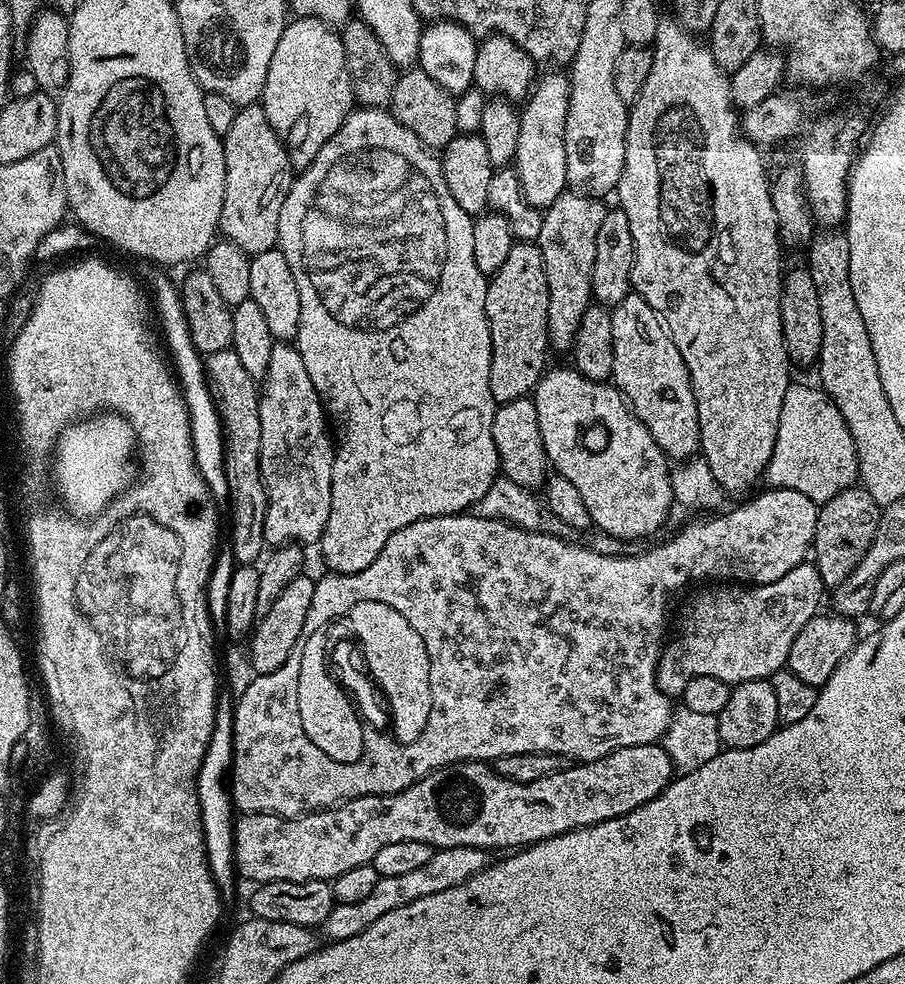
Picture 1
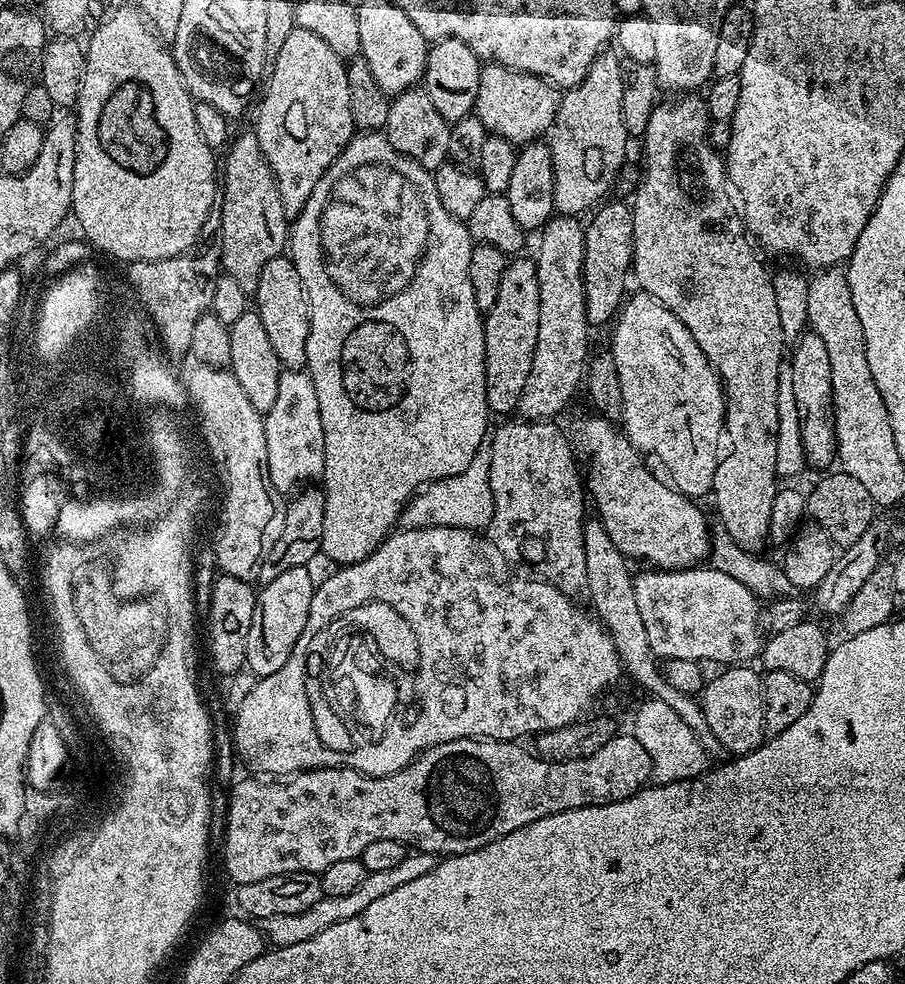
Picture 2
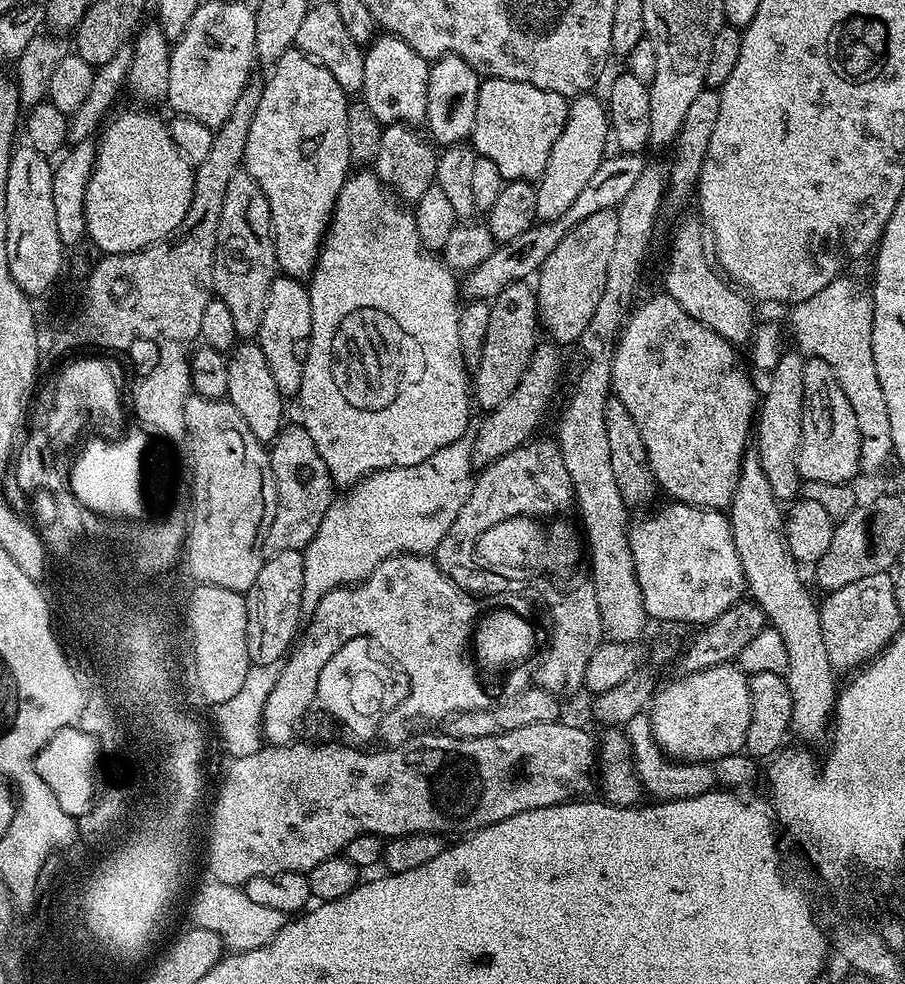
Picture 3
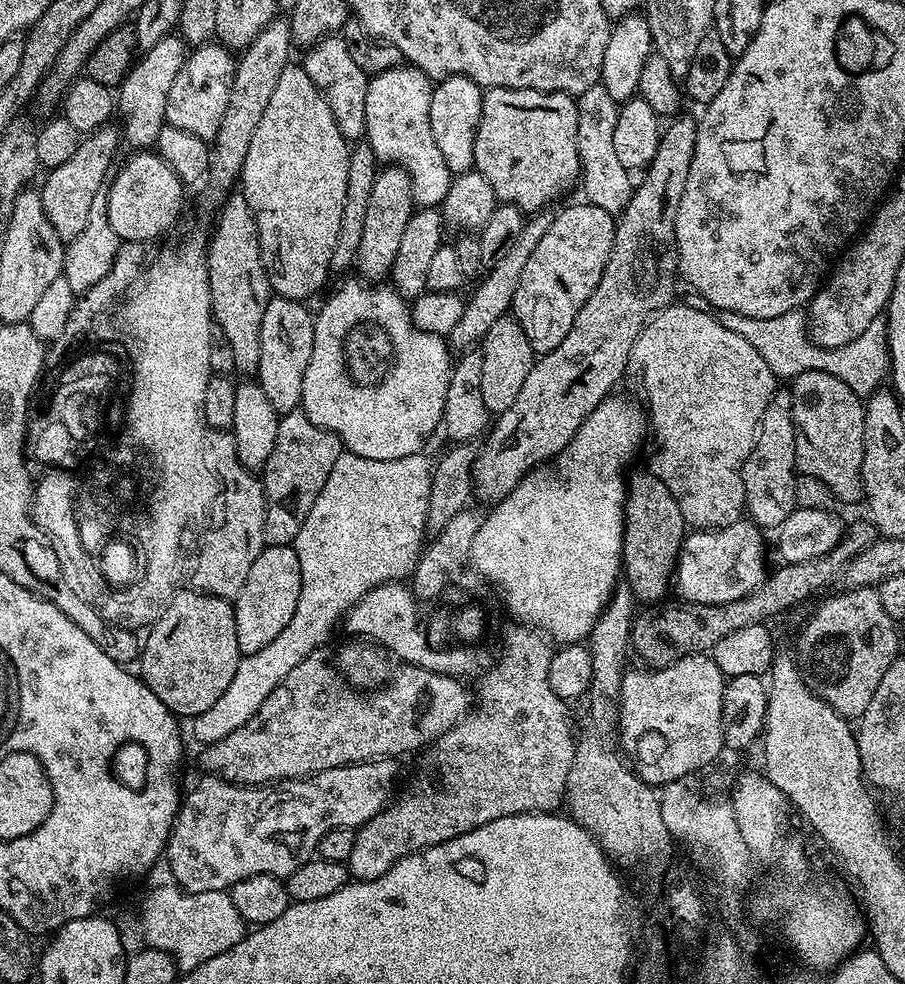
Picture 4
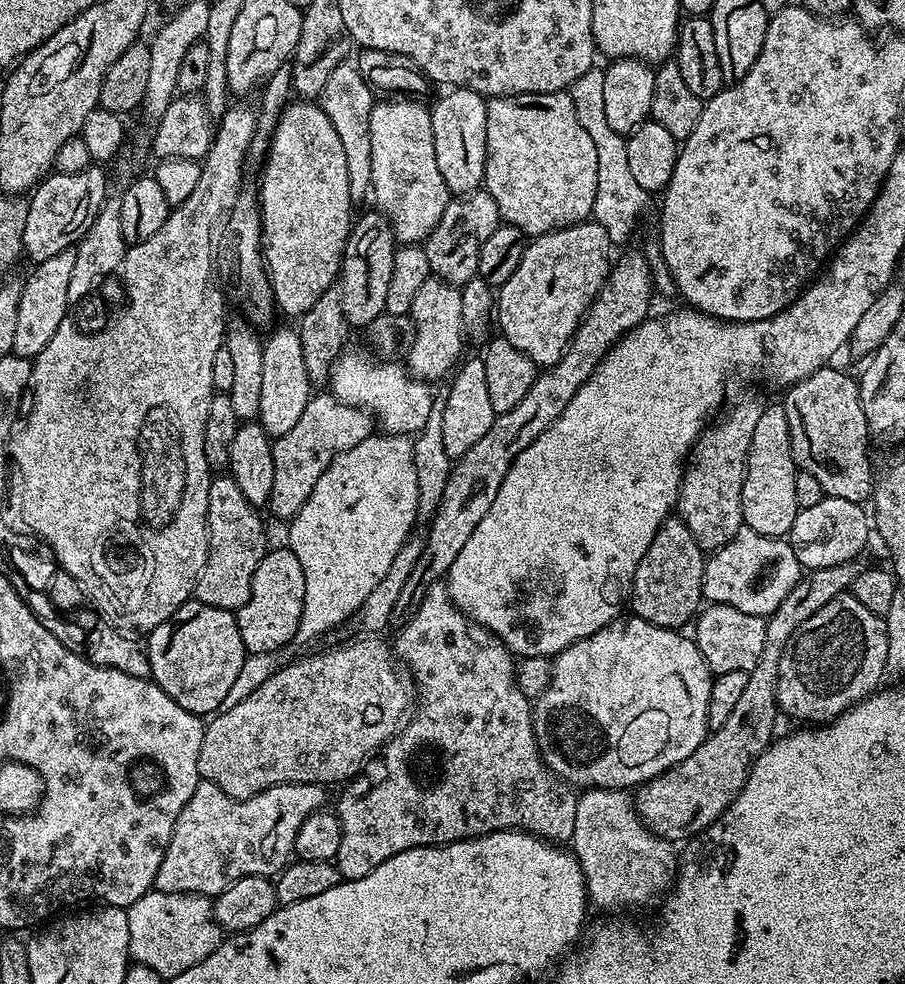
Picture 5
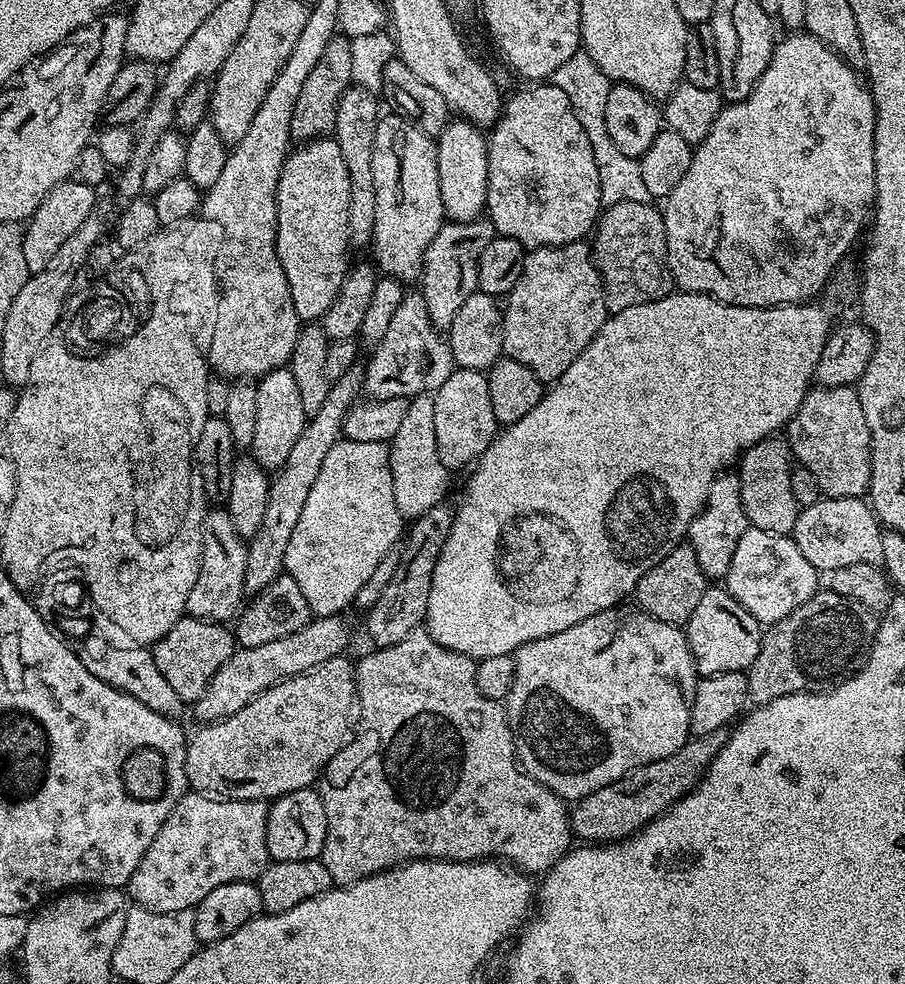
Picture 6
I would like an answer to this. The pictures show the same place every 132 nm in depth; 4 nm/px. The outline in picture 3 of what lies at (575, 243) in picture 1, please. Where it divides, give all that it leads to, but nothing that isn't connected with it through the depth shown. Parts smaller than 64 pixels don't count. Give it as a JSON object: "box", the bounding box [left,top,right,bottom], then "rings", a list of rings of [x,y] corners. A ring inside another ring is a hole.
{"box":[472,343,560,469],"rings":[[[537,343],[528,363],[528,368],[522,374],[522,382],[518,382],[514,394],[502,402],[502,406],[491,409],[488,416],[480,424],[480,429],[472,436],[472,463],[477,469],[493,464],[498,458],[510,454],[518,446],[533,439],[536,427],[544,420],[548,412],[548,403],[556,392],[560,380],[560,352],[555,343]]]}

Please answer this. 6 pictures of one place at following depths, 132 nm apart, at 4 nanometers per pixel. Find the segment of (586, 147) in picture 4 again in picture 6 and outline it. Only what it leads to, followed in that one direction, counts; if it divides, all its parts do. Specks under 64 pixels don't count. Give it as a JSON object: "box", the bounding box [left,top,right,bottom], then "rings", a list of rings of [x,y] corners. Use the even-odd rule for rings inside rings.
{"box":[550,50,652,206],"rings":[[[581,50],[572,55],[570,61],[560,66],[550,80],[570,99],[575,117],[582,123],[583,130],[590,139],[595,164],[598,166],[601,203],[606,206],[624,201],[649,203],[652,197],[643,185],[642,168],[633,157],[622,154],[614,146],[610,134],[606,131],[606,105],[612,82],[605,72]]]}

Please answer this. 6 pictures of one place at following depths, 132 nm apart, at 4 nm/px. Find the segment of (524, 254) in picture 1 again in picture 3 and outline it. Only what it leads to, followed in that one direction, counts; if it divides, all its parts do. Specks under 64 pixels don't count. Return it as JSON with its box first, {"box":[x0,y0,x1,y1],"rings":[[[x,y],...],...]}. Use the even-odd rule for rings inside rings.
{"box":[470,283,538,410],"rings":[[[531,283],[506,286],[491,301],[491,305],[490,322],[486,322],[486,338],[482,342],[482,358],[474,365],[474,375],[470,380],[475,407],[484,408],[483,410],[502,406],[502,402],[506,402],[506,398],[514,394],[538,343],[536,290]]]}

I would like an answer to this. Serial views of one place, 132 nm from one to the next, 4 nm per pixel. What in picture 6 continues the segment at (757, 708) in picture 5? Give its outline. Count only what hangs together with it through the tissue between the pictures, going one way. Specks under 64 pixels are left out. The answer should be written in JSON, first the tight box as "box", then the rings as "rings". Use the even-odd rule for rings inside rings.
{"box":[570,736,717,842],"rings":[[[712,736],[689,739],[674,754],[642,766],[624,779],[575,801],[570,808],[573,837],[580,842],[615,842],[663,816],[677,800],[696,787],[708,763],[716,756],[717,745],[712,742]]]}

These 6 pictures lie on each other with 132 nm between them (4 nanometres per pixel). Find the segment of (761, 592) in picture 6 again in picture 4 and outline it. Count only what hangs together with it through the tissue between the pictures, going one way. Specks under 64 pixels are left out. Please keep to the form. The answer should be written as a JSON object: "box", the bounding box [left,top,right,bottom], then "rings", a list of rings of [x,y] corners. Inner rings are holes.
{"box":[674,518,766,604],"rings":[[[747,518],[730,526],[689,531],[676,559],[674,588],[680,591],[679,599],[690,604],[717,604],[750,594],[766,578],[764,540],[760,536],[761,529]]]}

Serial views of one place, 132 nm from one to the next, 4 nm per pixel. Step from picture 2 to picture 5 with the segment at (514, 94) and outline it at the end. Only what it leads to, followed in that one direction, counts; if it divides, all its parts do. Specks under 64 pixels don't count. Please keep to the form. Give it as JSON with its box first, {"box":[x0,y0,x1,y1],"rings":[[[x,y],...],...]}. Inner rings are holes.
{"box":[483,91,598,238],"rings":[[[567,91],[563,92],[539,92],[538,94],[518,94],[517,96],[498,96],[488,100],[486,110],[486,170],[484,171],[483,191],[498,202],[498,210],[503,223],[522,230],[525,237],[535,238],[545,236],[547,232],[553,232],[559,228],[565,228],[571,224],[579,224],[591,217],[594,206],[595,190],[598,183],[598,159],[594,141],[586,134],[585,127],[579,121],[574,102]]]}

